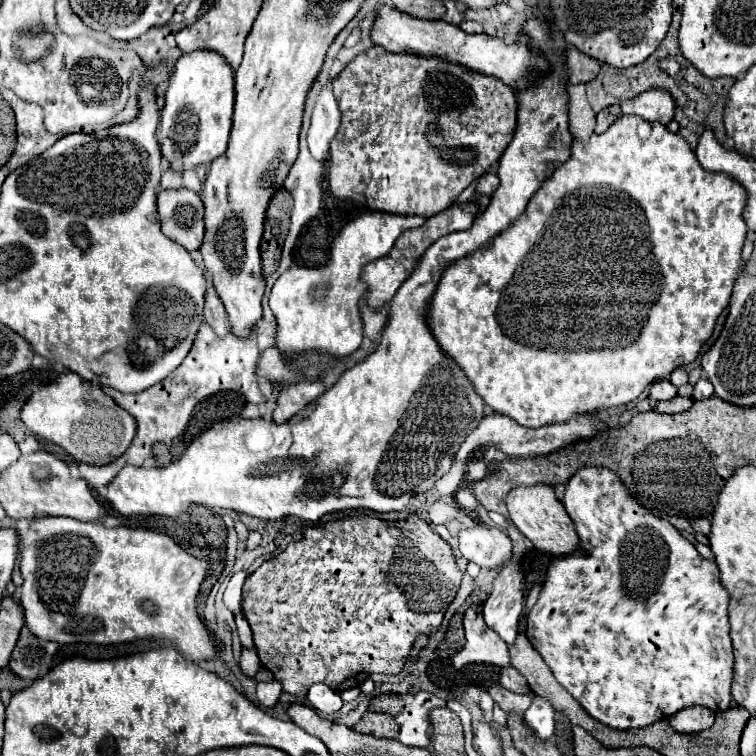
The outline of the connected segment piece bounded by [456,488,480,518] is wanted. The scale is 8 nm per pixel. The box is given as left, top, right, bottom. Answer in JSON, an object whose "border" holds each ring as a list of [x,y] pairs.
{"border":[[[470,488],[460,490],[460,492],[456,494],[456,500],[458,500],[458,504],[460,504],[472,518],[478,516],[478,508],[480,508],[480,504],[478,504],[478,500],[474,498],[474,494],[472,494]]]}

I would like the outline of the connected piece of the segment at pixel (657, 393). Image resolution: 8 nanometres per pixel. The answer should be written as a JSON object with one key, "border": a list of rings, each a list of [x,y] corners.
{"border":[[[658,380],[656,384],[652,384],[650,388],[650,398],[654,400],[672,400],[676,396],[676,386],[672,386],[670,380]]]}

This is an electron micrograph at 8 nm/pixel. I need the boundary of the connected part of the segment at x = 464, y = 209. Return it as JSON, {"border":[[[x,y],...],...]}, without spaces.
{"border":[[[452,204],[450,208],[446,208],[446,210],[438,212],[436,216],[428,218],[422,226],[410,228],[410,230],[402,232],[402,234],[396,238],[392,250],[390,250],[386,256],[382,256],[382,258],[378,258],[378,260],[366,264],[364,270],[362,270],[362,280],[368,284],[368,306],[370,306],[372,310],[378,310],[378,308],[386,306],[386,304],[392,300],[392,296],[398,292],[398,288],[408,280],[408,276],[410,276],[412,270],[416,268],[416,264],[418,264],[418,260],[422,258],[422,254],[426,252],[426,248],[428,248],[430,244],[434,244],[434,242],[436,242],[440,236],[444,236],[444,234],[470,228],[472,222],[474,222],[474,218],[476,218],[476,214],[478,214],[478,206]]]}

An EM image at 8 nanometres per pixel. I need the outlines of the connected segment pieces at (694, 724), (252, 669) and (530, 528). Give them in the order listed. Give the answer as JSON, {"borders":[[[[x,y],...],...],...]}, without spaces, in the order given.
{"borders":[[[[700,706],[686,708],[686,710],[676,712],[676,716],[670,718],[670,724],[680,734],[694,734],[694,732],[708,730],[714,724],[714,714]]],[[[254,648],[242,652],[242,656],[240,656],[240,670],[242,670],[242,674],[246,674],[248,678],[254,678],[256,672],[260,670],[260,666],[262,666],[262,664],[260,664],[258,654],[256,654]]],[[[534,484],[534,486],[512,488],[508,492],[506,504],[508,504],[510,520],[526,538],[532,540],[536,550],[552,554],[552,556],[562,556],[562,554],[568,554],[576,548],[578,534],[574,530],[574,522],[570,520],[564,504],[554,496],[554,486]]]]}

